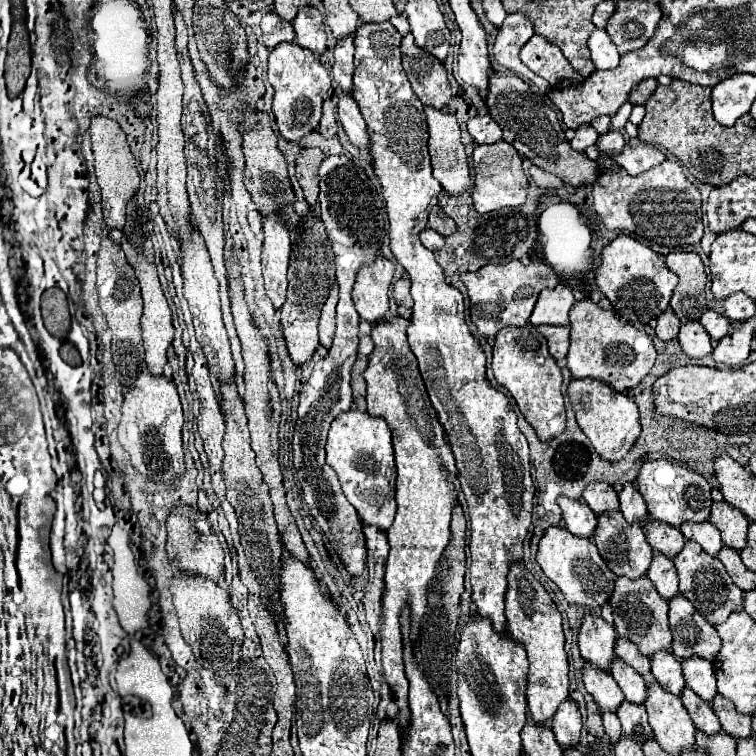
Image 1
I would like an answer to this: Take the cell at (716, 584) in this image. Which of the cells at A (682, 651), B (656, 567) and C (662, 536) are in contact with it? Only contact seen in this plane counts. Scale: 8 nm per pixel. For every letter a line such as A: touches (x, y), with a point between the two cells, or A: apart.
A: touches (695, 608)
B: touches (676, 574)
C: touches (679, 550)

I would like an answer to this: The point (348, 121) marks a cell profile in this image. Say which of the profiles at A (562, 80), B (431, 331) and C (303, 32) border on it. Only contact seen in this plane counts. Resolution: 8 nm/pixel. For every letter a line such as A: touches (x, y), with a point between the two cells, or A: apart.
A: apart
B: touches (363, 119)
C: apart

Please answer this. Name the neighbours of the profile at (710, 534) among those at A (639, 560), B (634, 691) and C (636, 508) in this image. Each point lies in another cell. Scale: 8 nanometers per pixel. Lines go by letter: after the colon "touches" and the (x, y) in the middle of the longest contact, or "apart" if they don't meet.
A: apart
B: apart
C: apart

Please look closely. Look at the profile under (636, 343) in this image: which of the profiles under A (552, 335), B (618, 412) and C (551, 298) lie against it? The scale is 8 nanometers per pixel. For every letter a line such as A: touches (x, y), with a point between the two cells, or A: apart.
A: touches (569, 342)
B: touches (601, 381)
C: touches (569, 311)

